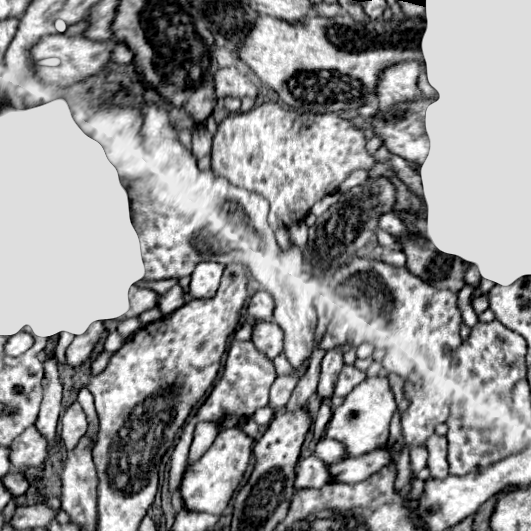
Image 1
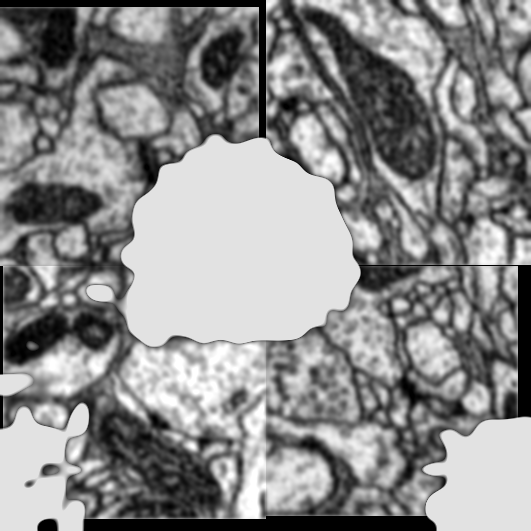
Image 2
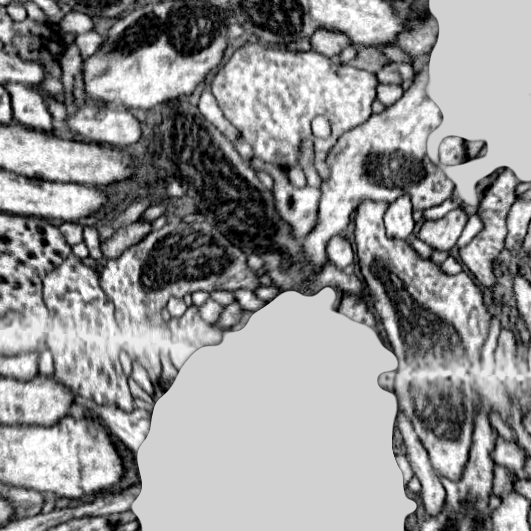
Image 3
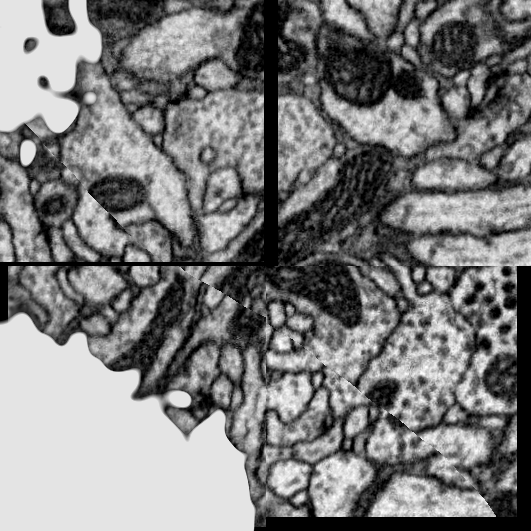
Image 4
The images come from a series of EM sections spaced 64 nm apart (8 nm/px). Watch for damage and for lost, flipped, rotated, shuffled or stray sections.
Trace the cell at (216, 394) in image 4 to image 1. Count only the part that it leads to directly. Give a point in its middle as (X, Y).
(282, 390)

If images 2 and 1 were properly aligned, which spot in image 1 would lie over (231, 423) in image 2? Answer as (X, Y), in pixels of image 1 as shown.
(270, 206)

